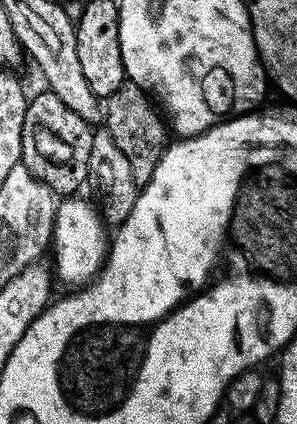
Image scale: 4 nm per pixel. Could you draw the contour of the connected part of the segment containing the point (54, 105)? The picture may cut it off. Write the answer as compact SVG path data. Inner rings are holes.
M41 91L29 100L24 112L20 160L39 181L49 185L53 193L75 194L79 190L76 188L88 180L87 163L90 162L93 132L93 126L84 121L82 115L74 115L58 95Z

